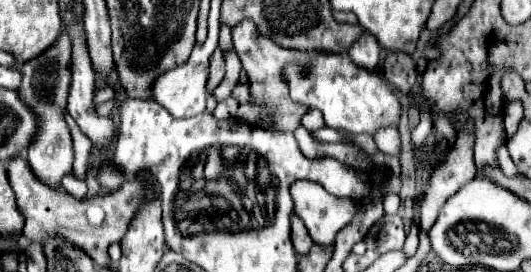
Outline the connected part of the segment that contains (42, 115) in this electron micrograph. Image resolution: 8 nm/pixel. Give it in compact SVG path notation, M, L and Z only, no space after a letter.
M63 32L61 40L55 46L51 46L47 52L33 58L31 62L23 64L21 68L21 74L23 74L21 96L31 106L31 110L35 110L39 118L39 130L37 130L35 142L27 150L27 162L31 170L37 174L37 178L51 188L63 188L61 178L69 174L73 168L71 134L63 120L63 114L67 110L69 82L71 82L69 66L71 66L71 42L69 42L69 36Z

